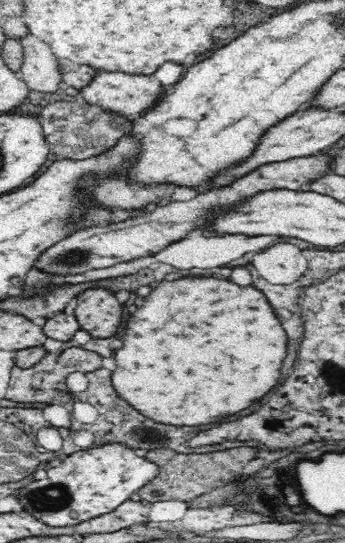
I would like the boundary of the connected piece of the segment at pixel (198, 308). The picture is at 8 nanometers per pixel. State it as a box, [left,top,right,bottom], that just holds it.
[111,278,287,426]

